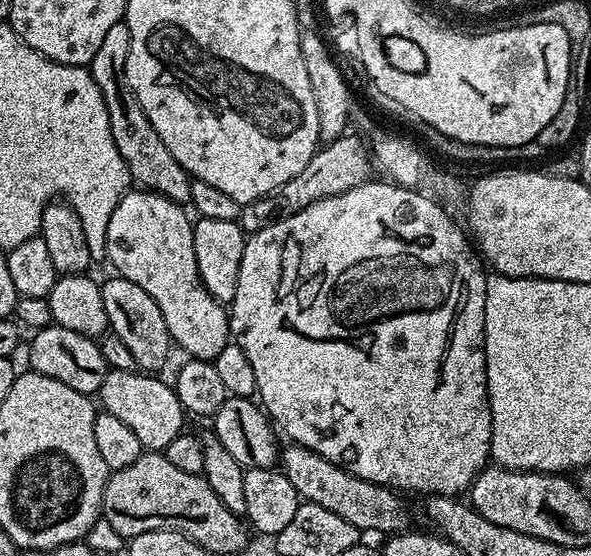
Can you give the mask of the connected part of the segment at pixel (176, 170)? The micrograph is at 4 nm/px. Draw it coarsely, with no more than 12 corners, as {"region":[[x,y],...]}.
{"region":[[125,20],[90,60],[131,182],[179,203],[191,176],[128,85]]}

